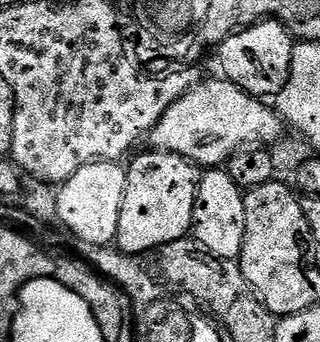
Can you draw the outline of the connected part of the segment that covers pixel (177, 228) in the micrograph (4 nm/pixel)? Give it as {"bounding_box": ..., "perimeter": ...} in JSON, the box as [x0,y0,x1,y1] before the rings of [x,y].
{"bounding_box":[114,150,198,256],"perimeter":[[[147,150],[132,165],[127,165],[126,194],[122,214],[118,214],[118,234],[114,241],[126,256],[149,252],[191,233],[198,183],[197,165],[169,152]]]}

